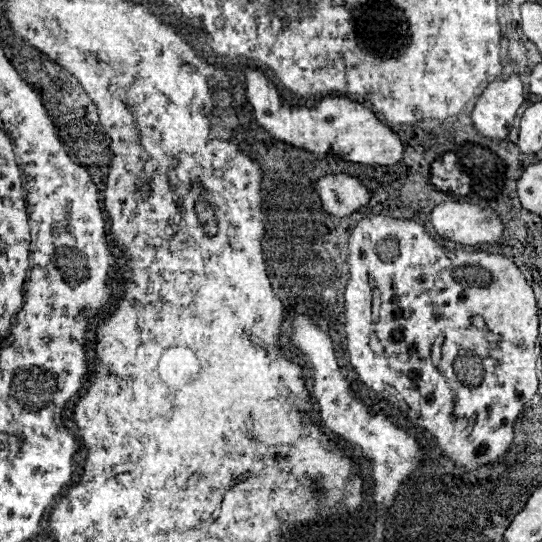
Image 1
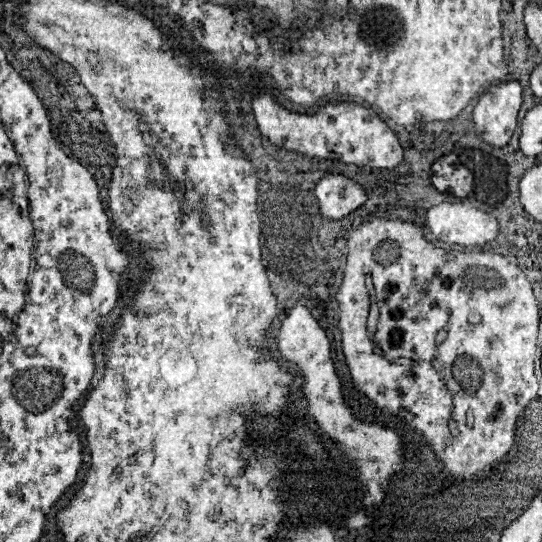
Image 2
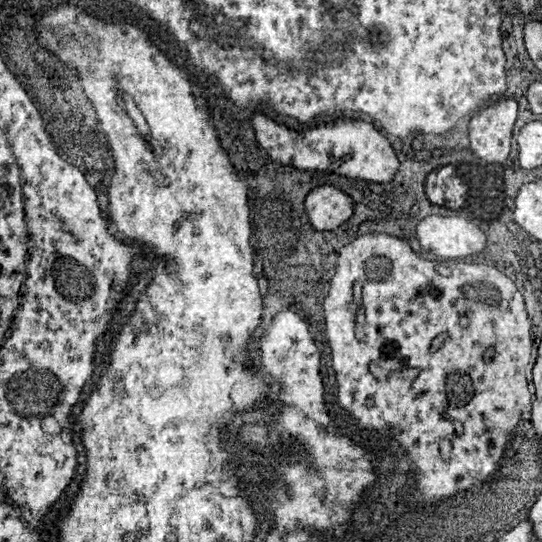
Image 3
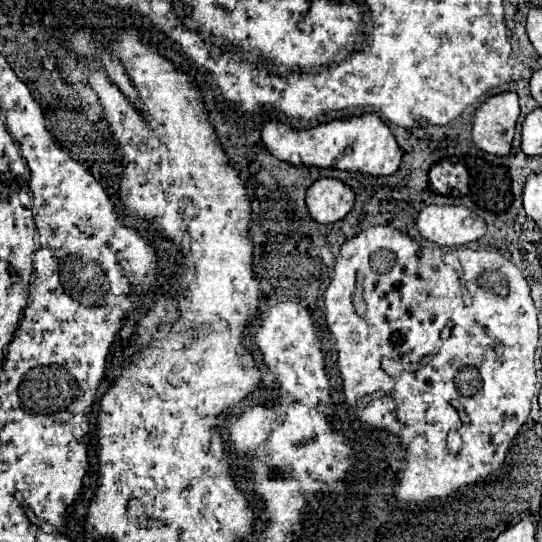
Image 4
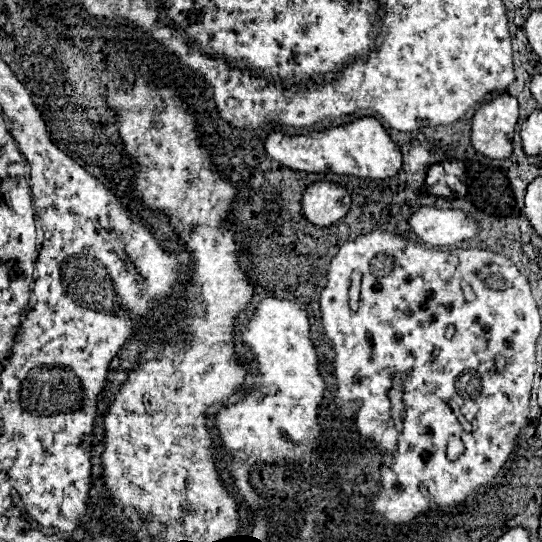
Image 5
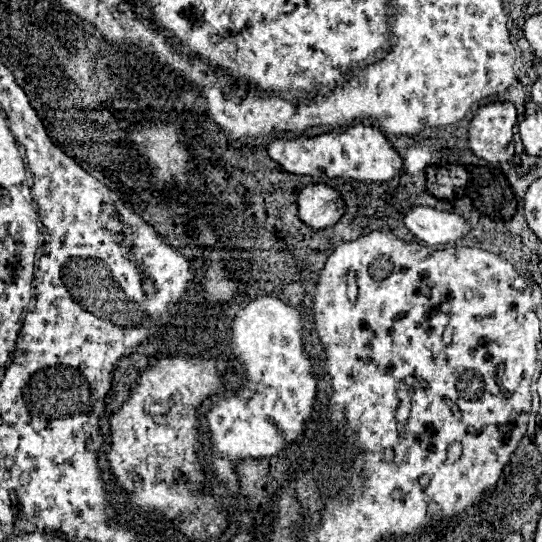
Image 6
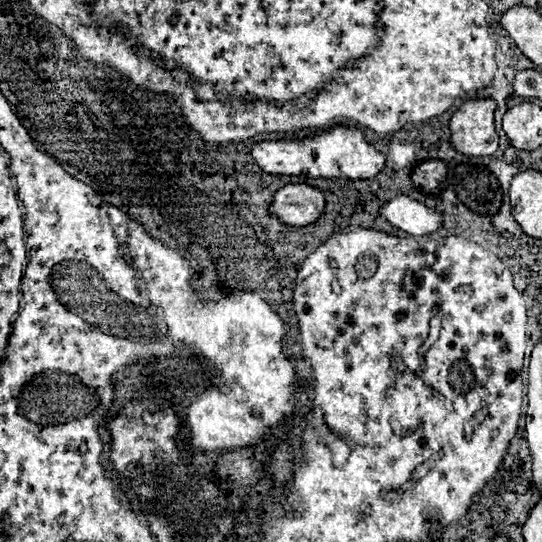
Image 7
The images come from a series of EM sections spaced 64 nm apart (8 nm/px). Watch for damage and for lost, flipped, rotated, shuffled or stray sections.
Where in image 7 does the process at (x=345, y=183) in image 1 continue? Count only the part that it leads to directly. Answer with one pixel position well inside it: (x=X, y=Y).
(x=298, y=204)

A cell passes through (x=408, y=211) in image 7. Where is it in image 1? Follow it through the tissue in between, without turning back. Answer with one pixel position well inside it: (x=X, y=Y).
(x=468, y=224)

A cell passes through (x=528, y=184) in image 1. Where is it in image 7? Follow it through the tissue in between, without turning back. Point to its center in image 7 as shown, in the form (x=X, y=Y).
(x=535, y=205)

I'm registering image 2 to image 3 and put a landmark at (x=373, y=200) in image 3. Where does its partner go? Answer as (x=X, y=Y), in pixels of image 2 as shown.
(x=378, y=190)

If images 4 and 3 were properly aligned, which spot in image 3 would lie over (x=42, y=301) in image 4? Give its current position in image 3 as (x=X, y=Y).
(x=35, y=305)

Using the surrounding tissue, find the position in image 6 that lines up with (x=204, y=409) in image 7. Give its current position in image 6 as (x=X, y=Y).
(x=213, y=410)

